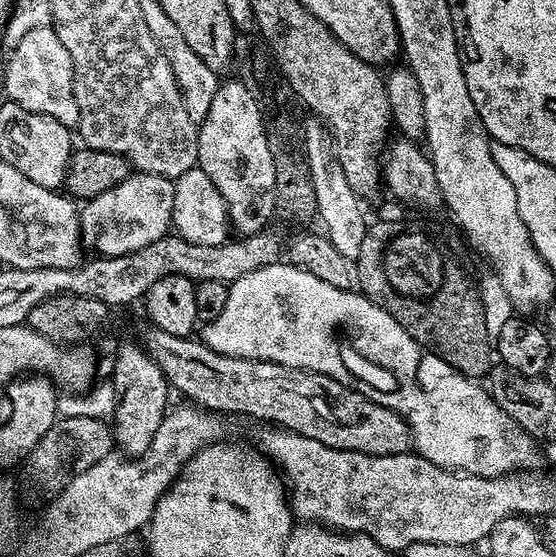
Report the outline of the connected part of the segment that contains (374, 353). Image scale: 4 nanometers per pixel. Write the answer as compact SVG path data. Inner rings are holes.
M278 261L245 273L228 286L227 292L229 301L225 301L225 310L212 323L202 328L201 339L209 349L225 357L269 361L333 377L341 385L369 397L369 401L396 411L411 430L411 441L417 454L446 471L458 471L460 475L473 477L501 477L526 472L534 468L531 466L538 461L538 453L531 451L531 436L526 435L495 404L495 399L486 386L468 379L466 375L453 369L453 365L441 361L441 357L425 353L422 345L413 341L411 334L392 315L385 313L381 305L369 301L369 297L358 290L342 291L337 289L337 285L321 281L321 277L313 277L313 273L305 273L305 269L297 269L292 263ZM337 329L345 329L361 358L383 368L379 383L371 383L369 376L358 375L346 367L335 335Z

